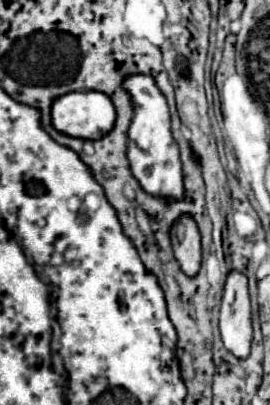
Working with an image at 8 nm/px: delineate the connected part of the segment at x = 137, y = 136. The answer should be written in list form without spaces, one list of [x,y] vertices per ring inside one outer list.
[[[143,74],[127,76],[123,88],[131,94],[135,106],[135,116],[129,128],[129,148],[127,148],[133,176],[137,178],[141,188],[151,196],[159,196],[167,200],[183,200],[185,188],[183,188],[179,148],[171,136],[171,120],[169,120],[169,108],[165,96],[155,86],[153,78]]]

